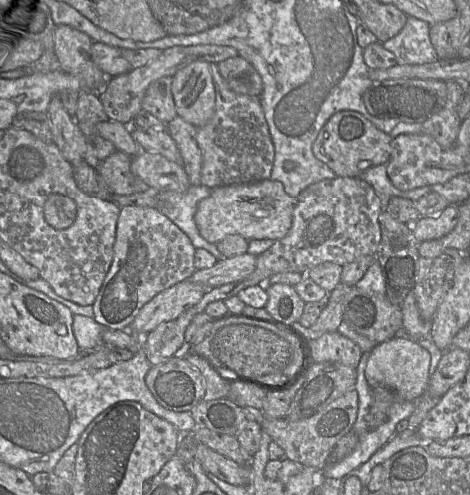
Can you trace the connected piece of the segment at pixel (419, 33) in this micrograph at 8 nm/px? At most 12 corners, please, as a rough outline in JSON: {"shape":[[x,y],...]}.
{"shape":[[407,16],[402,30],[382,45],[399,65],[438,60],[430,25]]}

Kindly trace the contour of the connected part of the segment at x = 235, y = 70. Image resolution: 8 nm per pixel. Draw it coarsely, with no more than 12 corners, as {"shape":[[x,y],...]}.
{"shape":[[238,55],[217,66],[232,91],[261,96],[262,78]]}

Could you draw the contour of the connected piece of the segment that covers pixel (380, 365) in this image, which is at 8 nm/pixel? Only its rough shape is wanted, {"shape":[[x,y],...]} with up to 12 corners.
{"shape":[[396,336],[372,349],[365,369],[371,388],[397,400],[427,389],[430,353]]}

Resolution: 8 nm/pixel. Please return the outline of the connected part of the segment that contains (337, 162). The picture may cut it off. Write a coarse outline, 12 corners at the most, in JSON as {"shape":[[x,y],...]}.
{"shape":[[359,112],[327,120],[312,151],[338,177],[388,163],[389,134]]}

